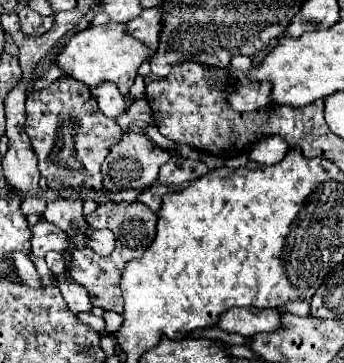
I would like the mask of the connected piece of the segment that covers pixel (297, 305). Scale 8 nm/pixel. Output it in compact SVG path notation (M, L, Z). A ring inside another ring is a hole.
M288 302L286 306L278 306L280 312L292 312L298 316L310 316L310 302Z

